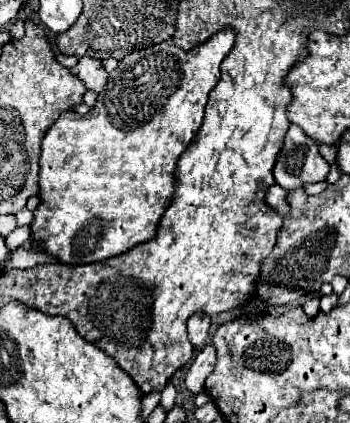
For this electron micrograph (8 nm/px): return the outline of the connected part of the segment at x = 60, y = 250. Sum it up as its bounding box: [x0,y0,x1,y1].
[29,28,235,266]

